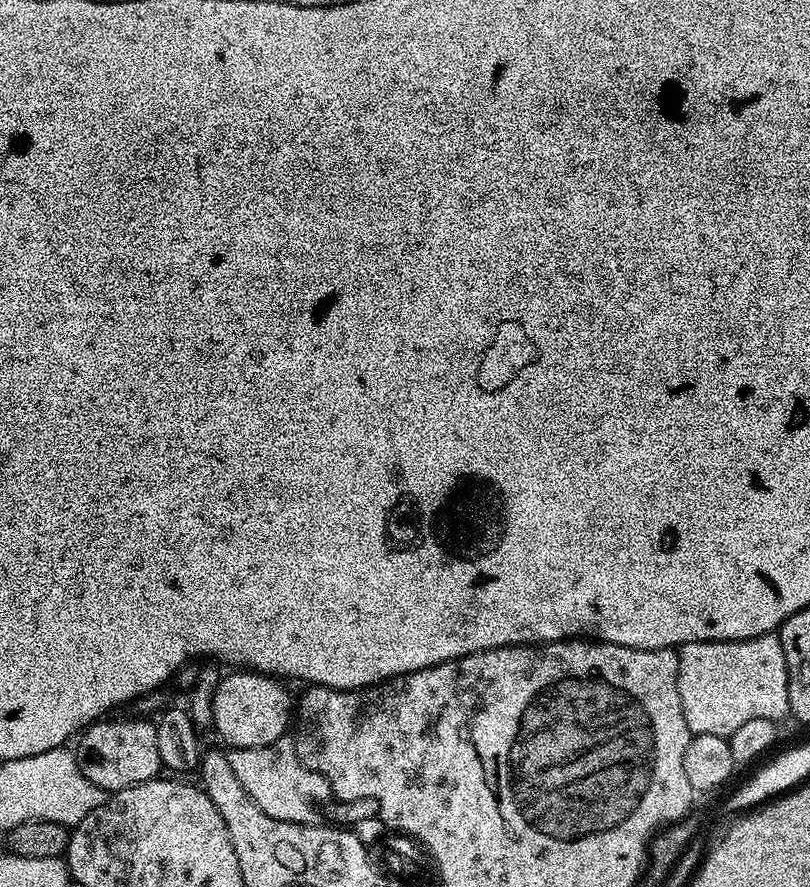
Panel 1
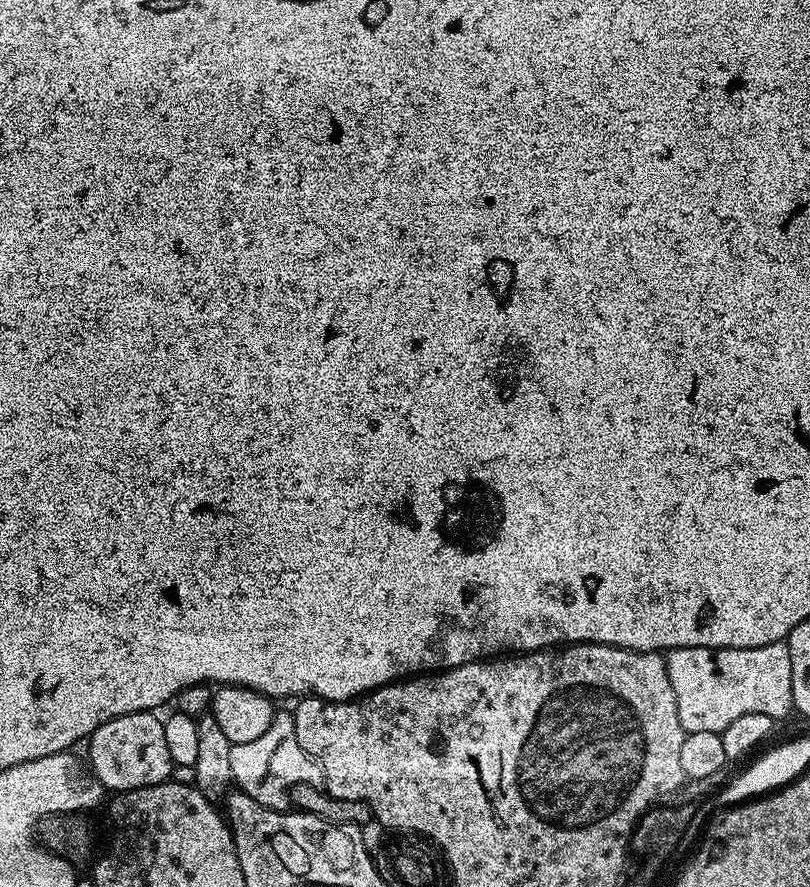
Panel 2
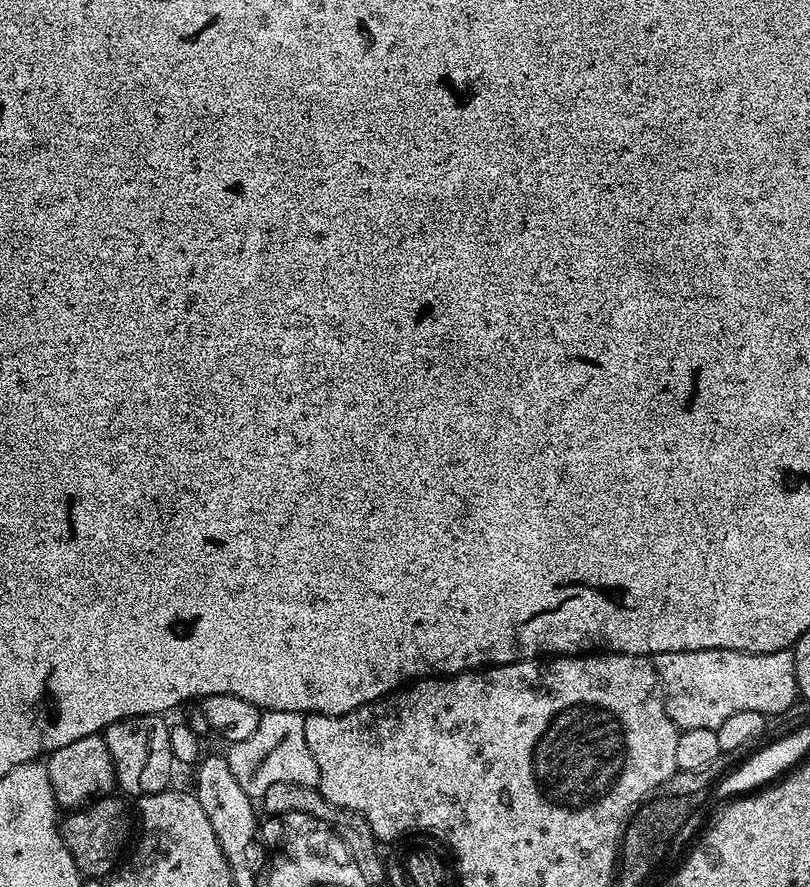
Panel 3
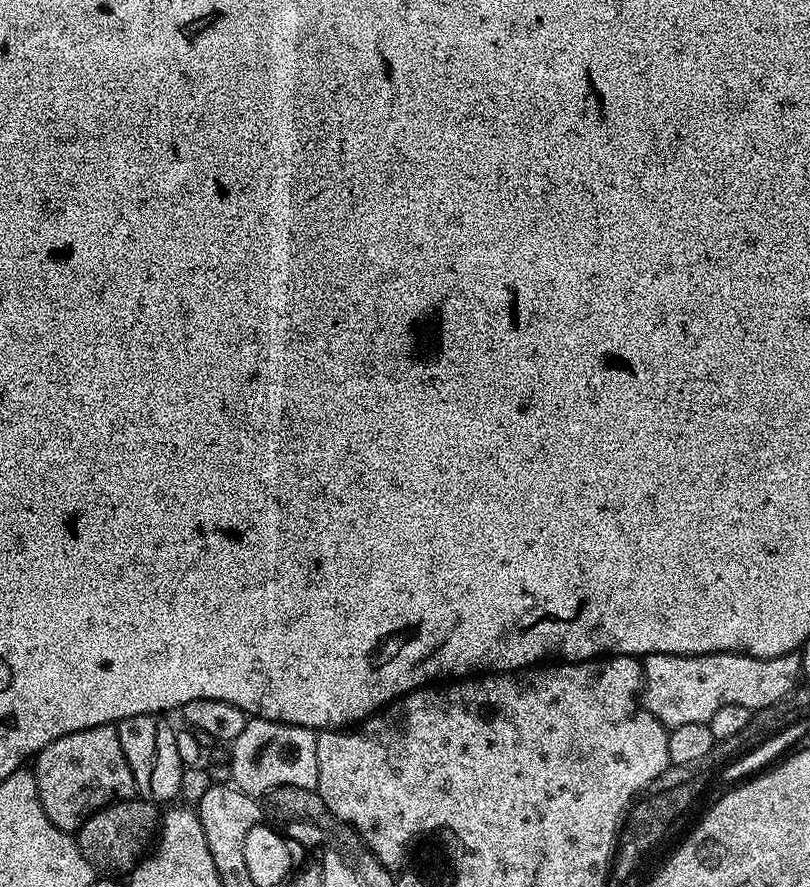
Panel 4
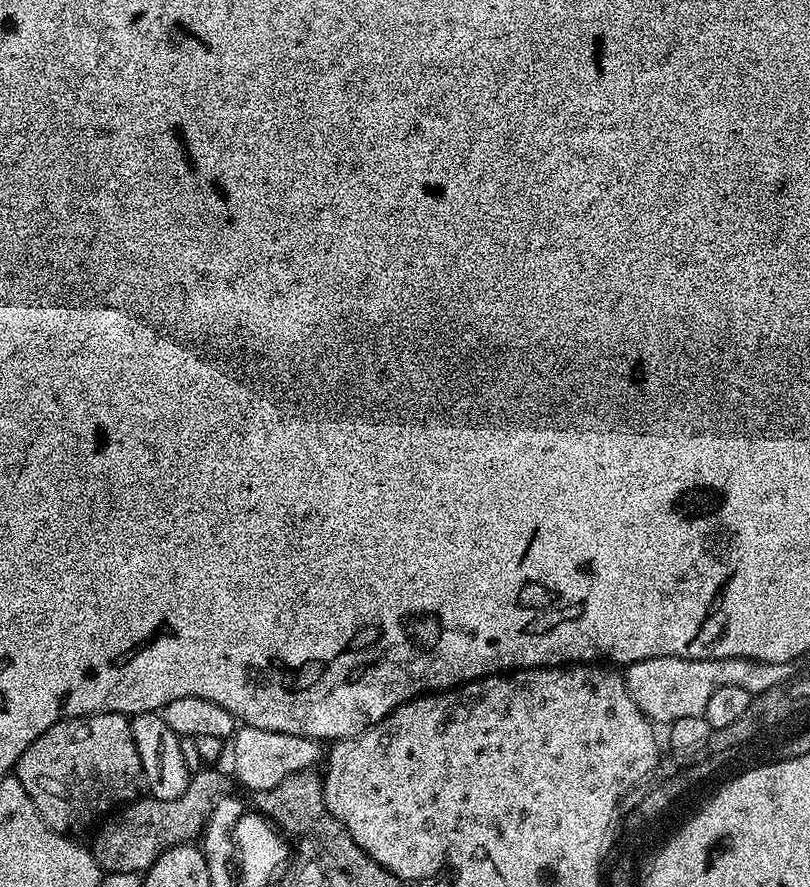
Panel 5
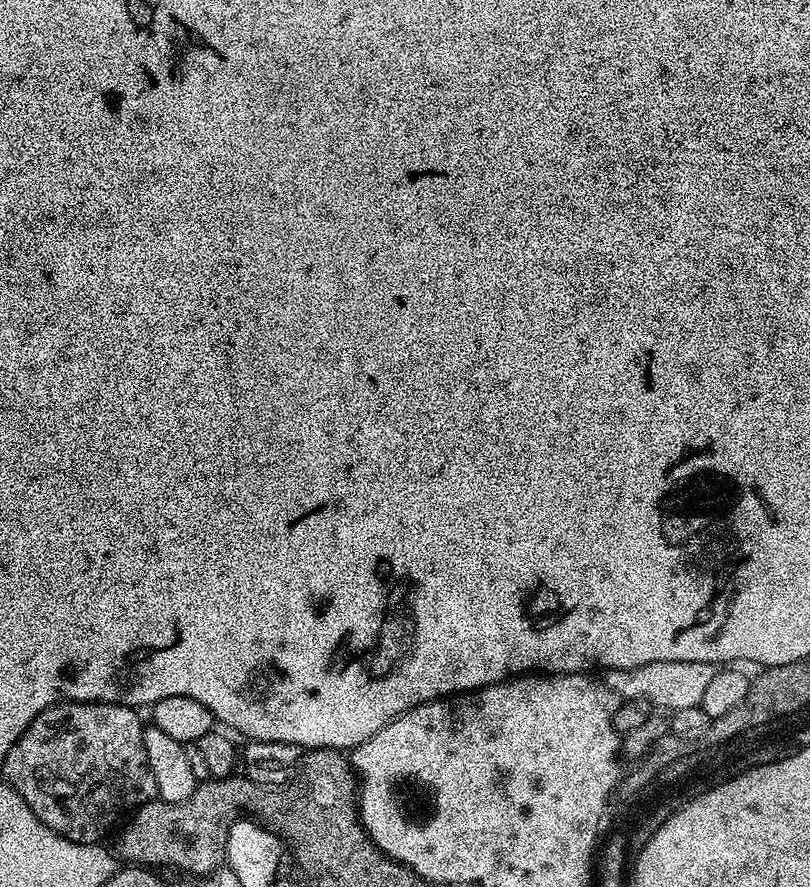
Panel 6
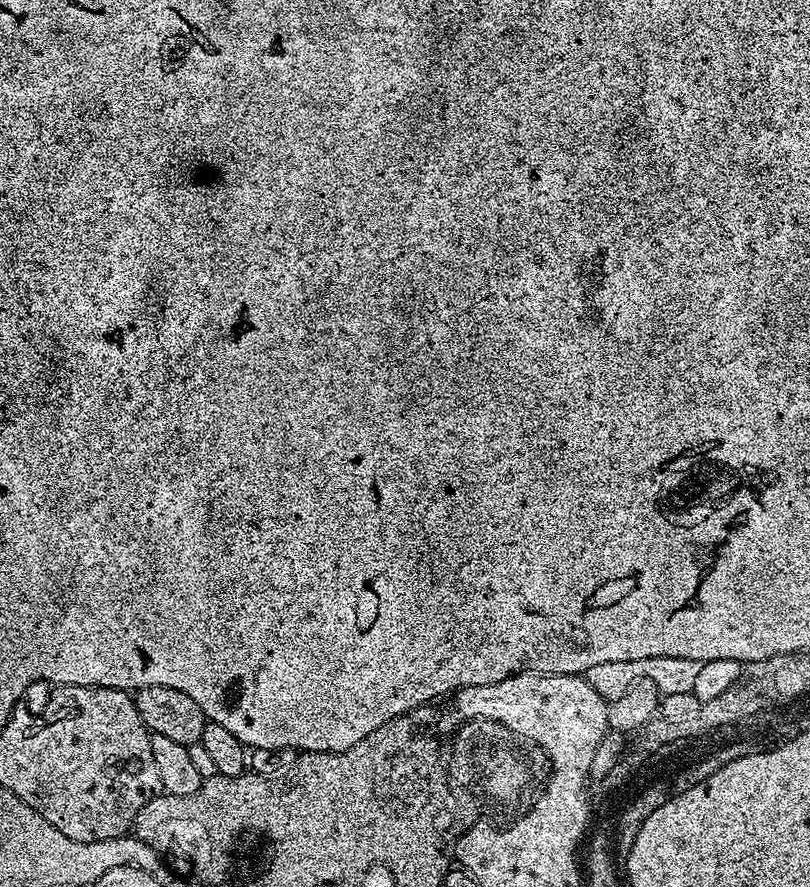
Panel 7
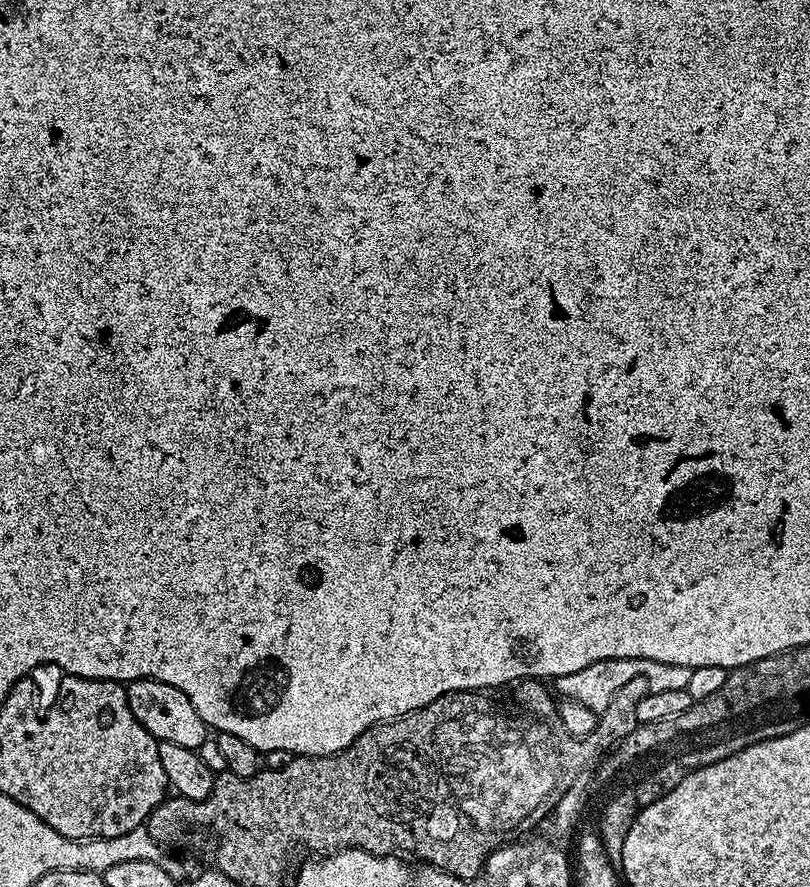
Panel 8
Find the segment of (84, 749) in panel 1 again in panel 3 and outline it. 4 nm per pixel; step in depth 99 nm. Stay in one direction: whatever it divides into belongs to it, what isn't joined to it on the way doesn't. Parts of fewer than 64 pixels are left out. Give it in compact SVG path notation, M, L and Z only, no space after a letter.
M160 714L131 716L104 729L102 735L116 771L116 787L125 797L158 794L171 785L168 783L172 780L174 757L170 746L170 724L164 720L167 719Z

